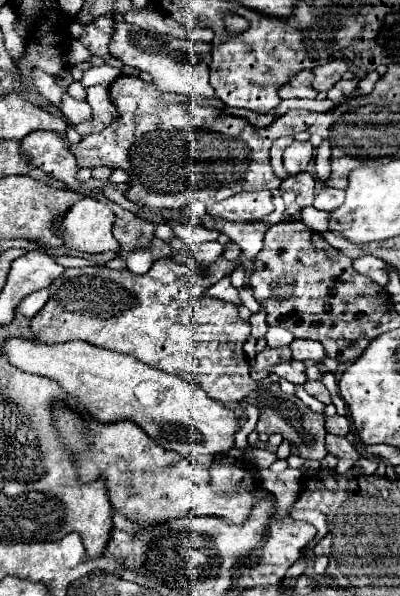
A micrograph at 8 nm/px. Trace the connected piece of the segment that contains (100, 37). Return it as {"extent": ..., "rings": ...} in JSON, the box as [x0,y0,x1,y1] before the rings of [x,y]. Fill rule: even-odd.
{"extent":[81,24,123,68],"rings":[[[87,24],[85,30],[83,30],[83,36],[81,36],[81,42],[87,46],[87,50],[95,56],[103,56],[105,64],[109,66],[117,66],[117,68],[123,68],[123,62],[119,58],[115,58],[111,52],[109,52],[109,42],[111,42],[111,36],[103,34],[101,30],[97,30],[93,24]]]}

